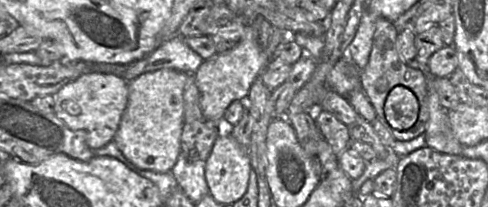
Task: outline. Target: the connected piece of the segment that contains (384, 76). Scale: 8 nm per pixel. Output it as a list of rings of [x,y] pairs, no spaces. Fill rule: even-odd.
[[[378,17],[376,19],[376,29],[373,36],[373,44],[369,56],[369,60],[364,69],[361,70],[360,82],[361,88],[372,106],[374,107],[377,119],[386,127],[394,136],[396,141],[410,141],[418,136],[425,134],[427,129],[427,122],[429,119],[428,97],[427,97],[427,75],[425,68],[414,69],[410,68],[400,57],[397,47],[396,39],[398,31],[394,24],[389,20]],[[396,86],[403,86],[410,89],[416,96],[419,103],[419,114],[416,123],[410,129],[399,131],[391,127],[385,120],[384,104],[386,98]]]

